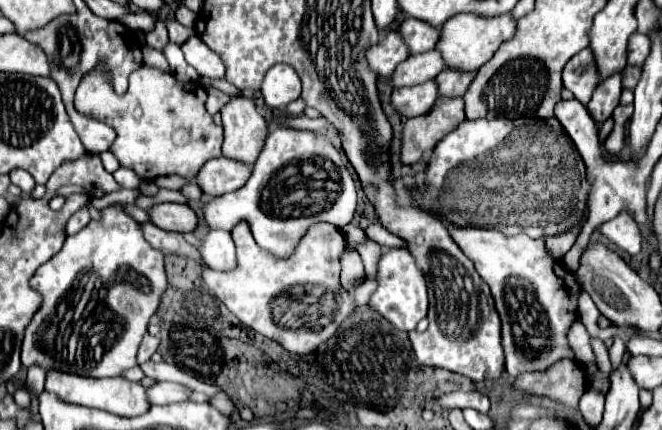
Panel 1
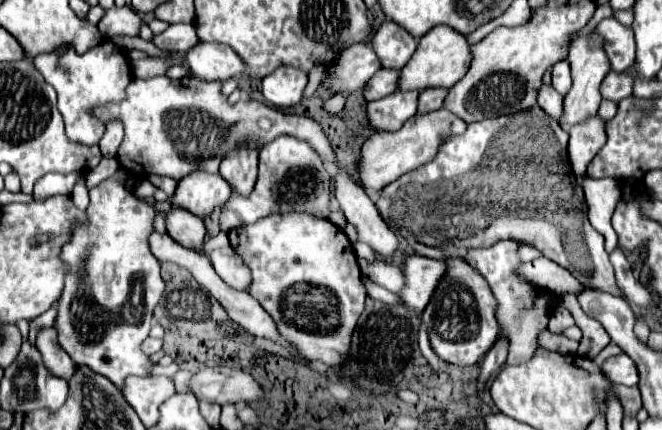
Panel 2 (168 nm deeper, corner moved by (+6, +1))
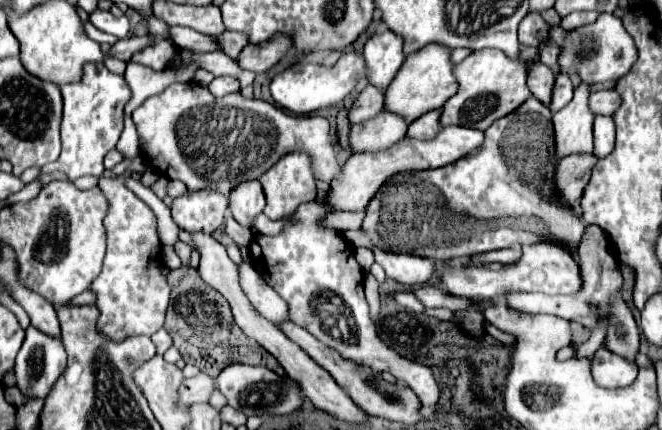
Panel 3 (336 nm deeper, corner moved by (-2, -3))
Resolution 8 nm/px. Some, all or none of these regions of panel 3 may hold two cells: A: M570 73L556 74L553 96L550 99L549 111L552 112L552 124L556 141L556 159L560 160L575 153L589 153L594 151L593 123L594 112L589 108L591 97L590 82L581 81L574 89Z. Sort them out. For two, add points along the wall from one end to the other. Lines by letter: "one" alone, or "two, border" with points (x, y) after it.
A: two, border (574, 89), (569, 101), (552, 113)

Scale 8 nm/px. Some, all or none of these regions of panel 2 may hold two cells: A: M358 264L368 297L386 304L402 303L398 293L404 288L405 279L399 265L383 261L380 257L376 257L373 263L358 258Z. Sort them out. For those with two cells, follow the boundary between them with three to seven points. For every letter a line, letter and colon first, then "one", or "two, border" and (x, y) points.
A: two, border (363, 276), (366, 275), (373, 282), (397, 293)

